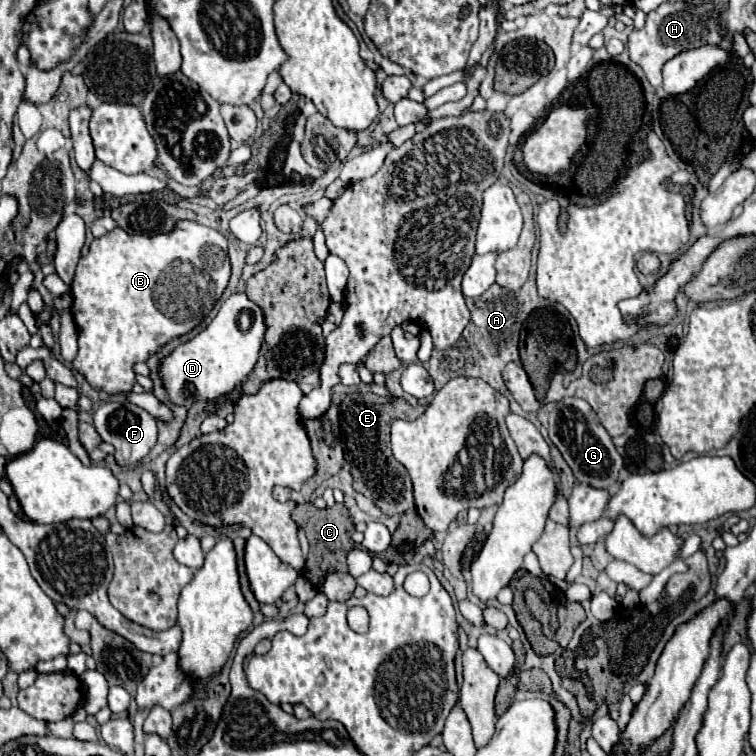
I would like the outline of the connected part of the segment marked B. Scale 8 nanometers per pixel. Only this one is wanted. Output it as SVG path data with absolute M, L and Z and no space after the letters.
M181 220L171 232L157 236L133 236L123 228L115 228L109 234L95 238L89 252L81 256L71 282L71 314L79 336L79 350L73 358L73 368L83 374L95 390L103 390L107 394L131 392L135 384L133 364L145 362L173 338L197 328L213 310L213 304L221 298L229 276L231 264L227 256L227 238L197 222Z

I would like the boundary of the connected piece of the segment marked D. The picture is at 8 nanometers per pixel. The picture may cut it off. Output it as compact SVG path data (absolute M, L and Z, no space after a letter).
M243 292L227 298L213 322L201 334L177 346L177 350L163 360L161 378L169 390L171 402L191 406L199 400L213 400L235 390L235 386L245 382L255 368L265 332L265 316L255 302Z

